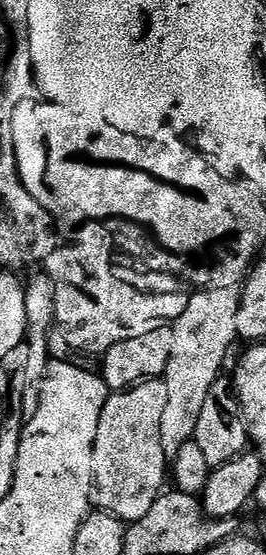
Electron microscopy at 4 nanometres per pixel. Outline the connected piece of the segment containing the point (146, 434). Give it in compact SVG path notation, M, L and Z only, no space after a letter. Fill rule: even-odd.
M161 379L110 392L99 423L93 459L100 472L102 469L105 473L122 473L129 478L117 477L113 485L96 486L95 505L100 512L132 523L143 519L151 511L151 503L161 496L167 485L167 458L161 438L161 420L166 407L167 387Z

